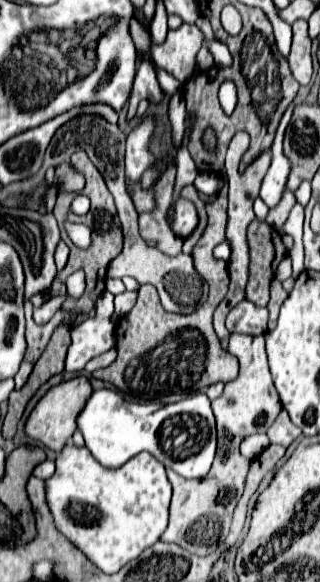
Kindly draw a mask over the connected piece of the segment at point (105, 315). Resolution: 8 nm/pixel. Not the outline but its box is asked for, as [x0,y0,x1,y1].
[66,291,116,371]

